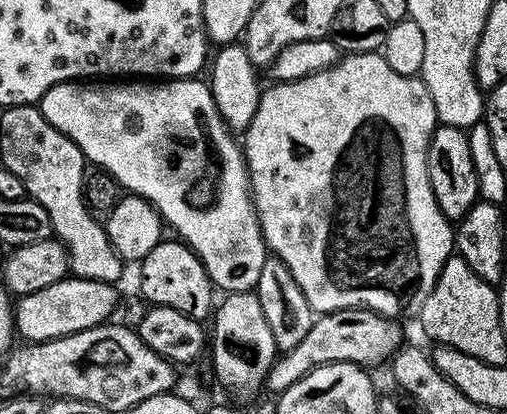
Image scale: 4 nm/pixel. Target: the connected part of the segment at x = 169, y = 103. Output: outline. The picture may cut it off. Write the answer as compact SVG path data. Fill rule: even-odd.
M171 76L166 80L107 80L104 81L107 82L104 86L94 86L91 82L59 82L60 80L55 80L44 90L37 105L39 111L55 128L78 144L79 150L88 163L107 171L120 187L126 188L128 186L126 188L128 191L146 198L155 207L161 215L162 221L166 225L168 222L179 233L176 235L186 242L191 247L192 252L203 261L208 276L211 277L212 283L218 289L220 286L223 292L247 292L257 284L257 276L261 274L261 264L265 264L265 260L269 256L269 247L263 240L263 229L259 226L259 215L256 214L254 205L234 206L230 202L230 198L235 198L239 194L239 173L241 175L244 173L245 159L240 143L231 139L233 137L232 131L215 107L210 85L206 81L198 82L199 80L195 76Z

